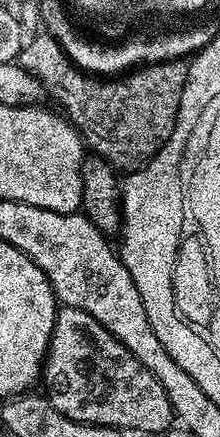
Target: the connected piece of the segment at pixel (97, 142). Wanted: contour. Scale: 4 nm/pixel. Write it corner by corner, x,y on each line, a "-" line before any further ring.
46,33
32,36
20,49
17,63
23,69
29,70
42,83
46,94
53,97
59,103
68,121
79,130
84,142
103,160
107,160
119,169
119,113
163,113
163,117
177,119
177,111
180,107
181,92
188,81
188,62
186,60
165,61
153,65
140,66
126,75
118,77
102,77
90,74
76,66
64,53
59,42

